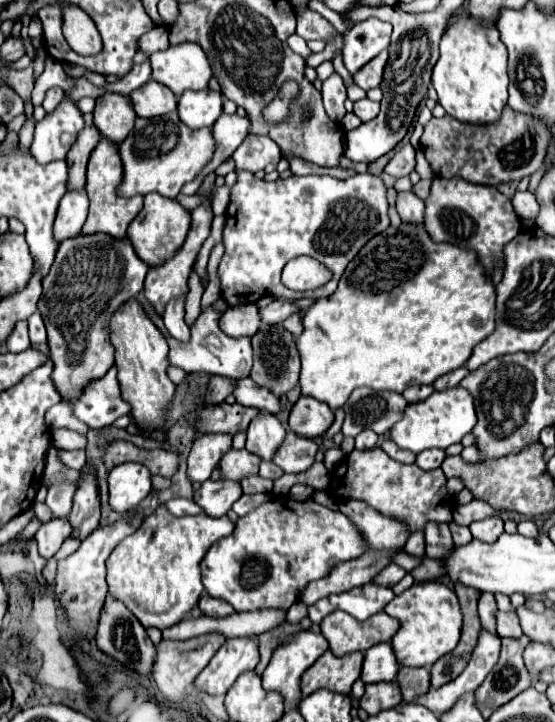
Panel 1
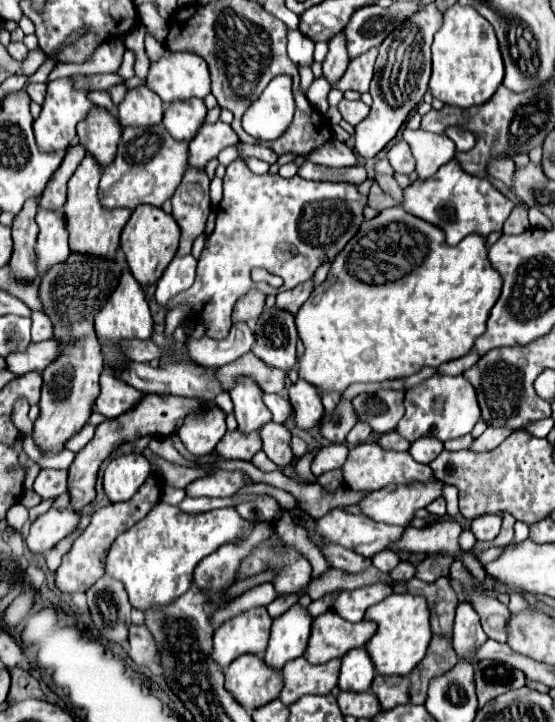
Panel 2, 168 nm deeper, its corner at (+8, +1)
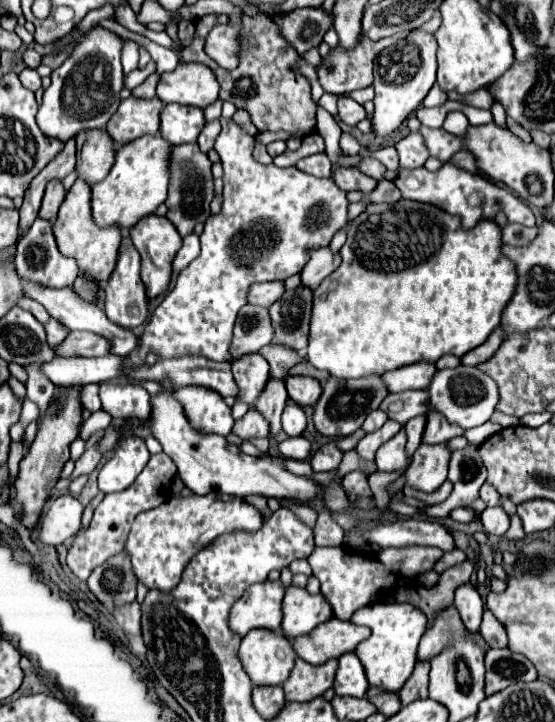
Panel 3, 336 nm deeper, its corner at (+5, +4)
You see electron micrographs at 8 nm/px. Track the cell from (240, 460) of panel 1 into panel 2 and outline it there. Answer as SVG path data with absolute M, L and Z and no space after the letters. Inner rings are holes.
M232 431L226 433L220 443L216 445L216 453L222 459L242 459L242 461L250 461L258 451L260 451L260 435L252 433L252 435L240 435L240 431Z

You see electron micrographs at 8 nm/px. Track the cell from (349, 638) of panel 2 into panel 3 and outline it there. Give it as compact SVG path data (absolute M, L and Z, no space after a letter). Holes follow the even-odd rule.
M333 618L305 636L297 636L297 640L293 640L293 648L305 662L321 666L331 658L353 652L369 634L371 630L365 626L355 626L351 622Z

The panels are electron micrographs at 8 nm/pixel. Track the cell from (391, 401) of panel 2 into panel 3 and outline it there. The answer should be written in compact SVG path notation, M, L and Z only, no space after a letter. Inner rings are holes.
M407 390L399 394L389 394L379 406L391 420L399 424L407 424L407 420L427 414L429 410L429 394L425 390Z

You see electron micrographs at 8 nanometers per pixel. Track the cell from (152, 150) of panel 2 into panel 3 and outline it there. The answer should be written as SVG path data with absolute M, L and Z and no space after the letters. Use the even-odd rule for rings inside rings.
M159 134L137 138L121 146L115 154L115 164L105 180L91 186L91 214L99 228L117 226L119 230L131 230L141 218L155 214L157 206L167 198L167 156L171 144Z

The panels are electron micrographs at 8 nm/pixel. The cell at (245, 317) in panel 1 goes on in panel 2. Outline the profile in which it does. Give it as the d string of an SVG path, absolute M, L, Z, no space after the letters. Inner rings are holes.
M250 291L244 299L240 299L240 303L236 303L232 313L232 323L240 323L240 321L252 323L254 319L258 319L264 307L264 299L266 299L264 293Z

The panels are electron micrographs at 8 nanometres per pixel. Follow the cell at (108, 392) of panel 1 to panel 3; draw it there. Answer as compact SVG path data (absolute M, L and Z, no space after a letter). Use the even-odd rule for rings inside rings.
M101 382L99 396L103 410L107 410L113 418L143 422L151 414L149 392L141 386L113 386Z

